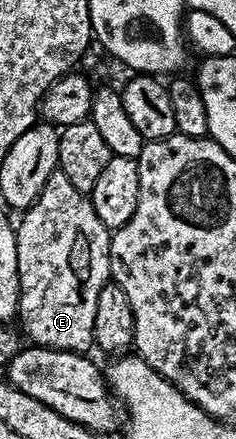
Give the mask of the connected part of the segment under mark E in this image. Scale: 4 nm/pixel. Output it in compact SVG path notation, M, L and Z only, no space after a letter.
M59 169L46 180L42 192L21 218L16 226L19 325L29 343L84 354L93 349L98 292L110 278L110 232L98 220L91 197L78 192Z

